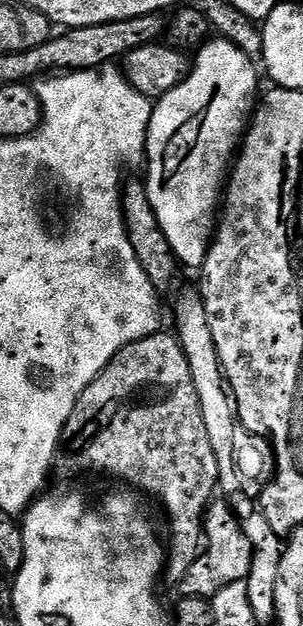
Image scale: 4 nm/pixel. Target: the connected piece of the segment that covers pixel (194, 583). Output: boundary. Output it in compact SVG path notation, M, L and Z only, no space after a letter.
M215 500L208 506L203 516L203 537L205 539L196 560L194 569L186 574L181 583L182 593L189 598L211 599L225 584L246 582L250 575L250 564L253 560L253 548L245 532L231 511L226 501Z

